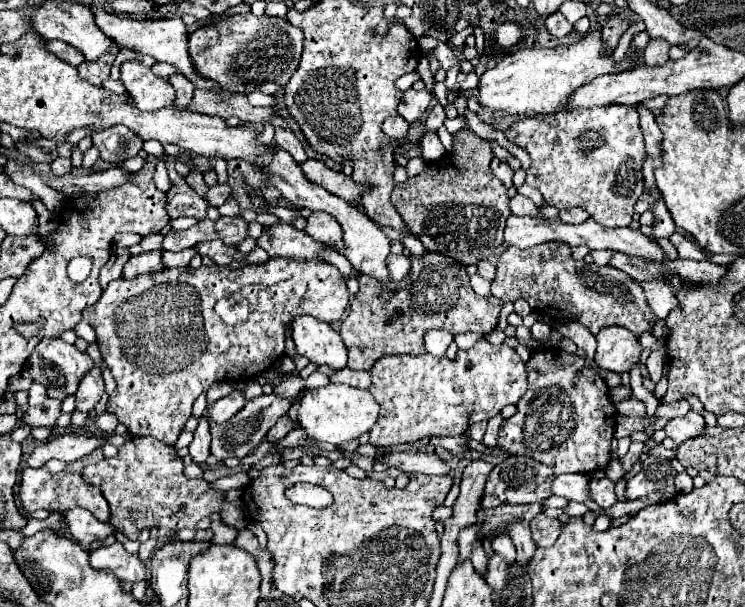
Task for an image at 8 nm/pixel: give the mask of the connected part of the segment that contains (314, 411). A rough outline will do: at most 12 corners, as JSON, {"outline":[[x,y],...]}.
{"outline":[[368,389],[306,391],[300,427],[336,447],[368,433],[378,403]]}

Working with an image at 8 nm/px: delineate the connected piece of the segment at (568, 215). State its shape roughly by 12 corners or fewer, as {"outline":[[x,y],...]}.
{"outline":[[582,207],[562,209],[562,223],[578,225],[590,215]]}

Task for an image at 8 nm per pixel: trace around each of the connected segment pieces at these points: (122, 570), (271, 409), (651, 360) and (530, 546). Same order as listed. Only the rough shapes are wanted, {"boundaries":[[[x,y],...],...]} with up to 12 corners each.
{"boundaries":[[[122,543],[90,553],[94,569],[108,569],[120,581],[146,579],[144,563]],[[260,395],[212,425],[210,453],[246,457],[294,399]],[[652,351],[646,367],[652,381],[662,379],[664,353]],[[524,523],[510,527],[518,551],[516,563],[528,569],[534,551],[530,527]]]}

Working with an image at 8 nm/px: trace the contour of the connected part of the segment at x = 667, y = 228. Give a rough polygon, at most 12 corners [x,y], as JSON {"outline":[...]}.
{"outline":[[658,197],[650,211],[654,213],[652,235],[670,237],[676,225]]}

